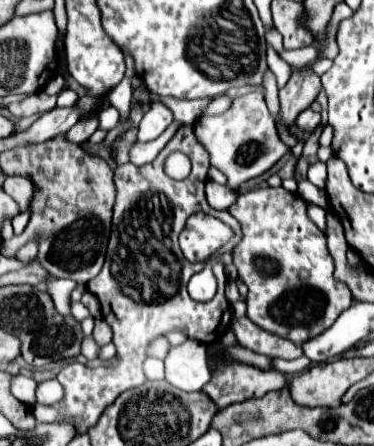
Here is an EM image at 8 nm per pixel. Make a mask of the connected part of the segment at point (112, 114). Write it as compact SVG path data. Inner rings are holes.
M110 106L110 108L102 110L102 112L98 114L98 118L100 118L100 128L110 130L110 128L114 128L114 126L116 126L116 122L118 122L120 114L118 114L118 110L116 110L114 106Z

